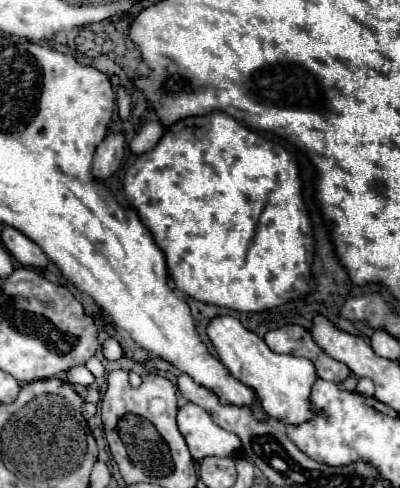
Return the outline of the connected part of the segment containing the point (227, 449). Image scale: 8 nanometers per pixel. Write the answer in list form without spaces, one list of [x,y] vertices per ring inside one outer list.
[[[184,404],[180,410],[178,410],[178,430],[182,432],[186,444],[188,444],[188,450],[190,450],[190,456],[196,464],[196,470],[200,468],[200,462],[206,458],[206,456],[218,456],[218,458],[234,458],[238,456],[238,450],[242,448],[242,442],[238,440],[238,436],[234,436],[232,432],[226,432],[222,428],[218,428],[212,420],[210,420],[210,414],[204,410],[204,408],[198,408],[198,404]]]

